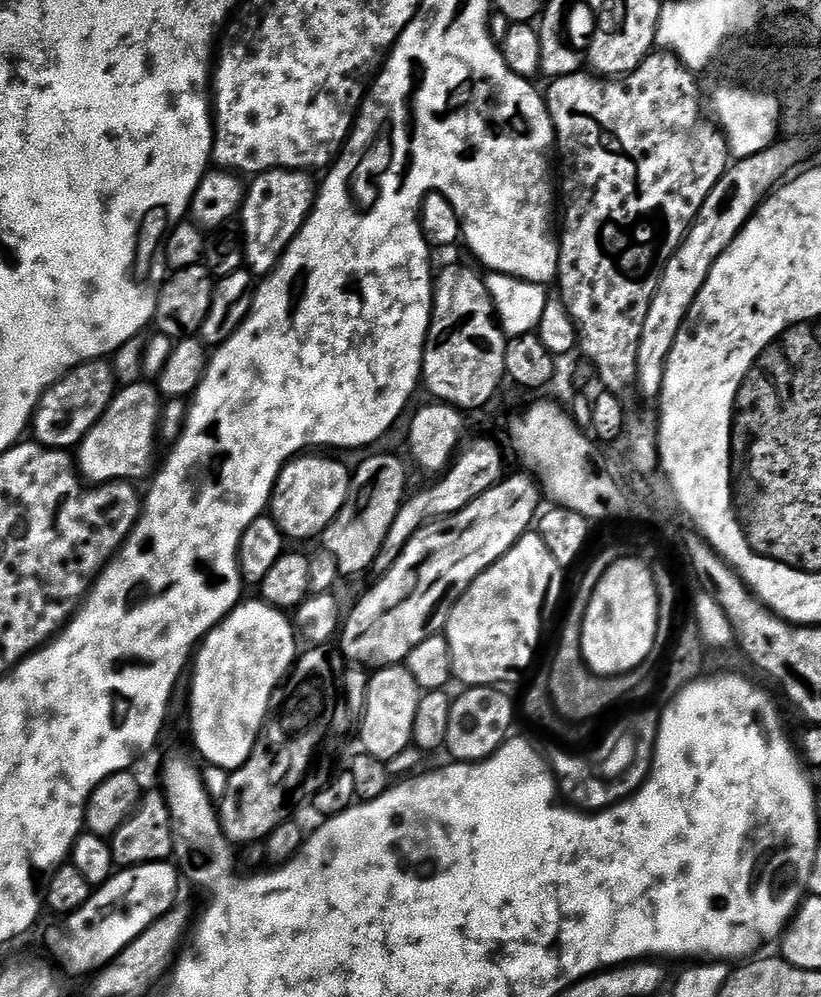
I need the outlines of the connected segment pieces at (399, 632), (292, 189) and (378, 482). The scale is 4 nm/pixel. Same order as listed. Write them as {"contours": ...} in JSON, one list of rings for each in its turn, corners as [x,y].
{"contours":[[[[505,475],[499,483],[474,498],[464,509],[440,519],[429,520],[417,528],[391,566],[383,571],[383,577],[357,602],[347,620],[345,617],[338,636],[341,655],[345,659],[354,658],[375,670],[407,661],[410,650],[418,646],[419,642],[441,633],[447,627],[448,616],[462,593],[533,527],[542,508],[542,489],[531,475],[528,476]]],[[[273,170],[259,173],[251,185],[247,185],[238,213],[238,221],[244,227],[242,235],[242,260],[253,277],[263,278],[275,268],[288,244],[300,232],[305,218],[314,203],[314,184],[308,172]]],[[[385,453],[366,459],[360,466],[352,472],[349,479],[346,502],[343,503],[342,510],[332,520],[331,525],[321,533],[320,542],[325,550],[336,559],[337,568],[346,576],[354,576],[369,568],[375,563],[383,542],[397,516],[400,505],[403,503],[406,493],[406,468],[403,462],[393,453]]]]}

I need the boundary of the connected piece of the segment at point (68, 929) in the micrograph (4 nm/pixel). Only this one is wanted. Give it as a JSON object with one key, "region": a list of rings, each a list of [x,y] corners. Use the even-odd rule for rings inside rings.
{"region":[[[168,860],[113,871],[107,882],[99,885],[84,905],[63,917],[64,924],[49,930],[51,959],[68,972],[95,973],[112,963],[114,957],[130,946],[130,942],[134,942],[134,938],[138,938],[153,922],[177,907],[176,895],[180,892],[180,884],[180,873],[175,863]]]}

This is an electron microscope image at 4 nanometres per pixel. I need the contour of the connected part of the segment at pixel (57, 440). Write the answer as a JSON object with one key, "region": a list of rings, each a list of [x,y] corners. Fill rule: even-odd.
{"region":[[[107,359],[85,360],[37,399],[30,421],[31,439],[42,448],[75,449],[86,433],[99,422],[117,391],[114,368]]]}

